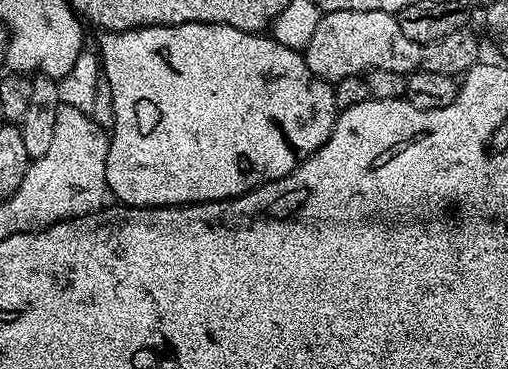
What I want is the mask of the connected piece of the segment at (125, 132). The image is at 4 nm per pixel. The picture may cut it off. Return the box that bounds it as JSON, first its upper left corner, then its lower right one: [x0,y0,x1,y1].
[98,24,340,208]

